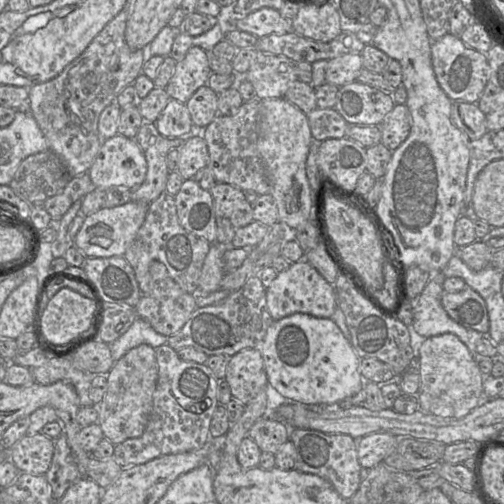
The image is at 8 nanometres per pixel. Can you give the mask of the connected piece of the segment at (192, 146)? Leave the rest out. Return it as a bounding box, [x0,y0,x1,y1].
[173,137,209,180]

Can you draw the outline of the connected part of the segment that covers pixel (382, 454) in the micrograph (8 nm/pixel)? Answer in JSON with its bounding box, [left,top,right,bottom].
[356,433,399,469]

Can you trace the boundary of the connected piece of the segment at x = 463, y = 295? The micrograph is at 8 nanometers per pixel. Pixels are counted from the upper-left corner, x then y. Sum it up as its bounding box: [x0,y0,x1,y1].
[441,287,489,334]

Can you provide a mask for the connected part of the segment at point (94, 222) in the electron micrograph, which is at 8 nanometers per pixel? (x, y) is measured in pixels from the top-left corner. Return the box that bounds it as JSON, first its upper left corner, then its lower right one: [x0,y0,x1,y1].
[74,200,147,258]

